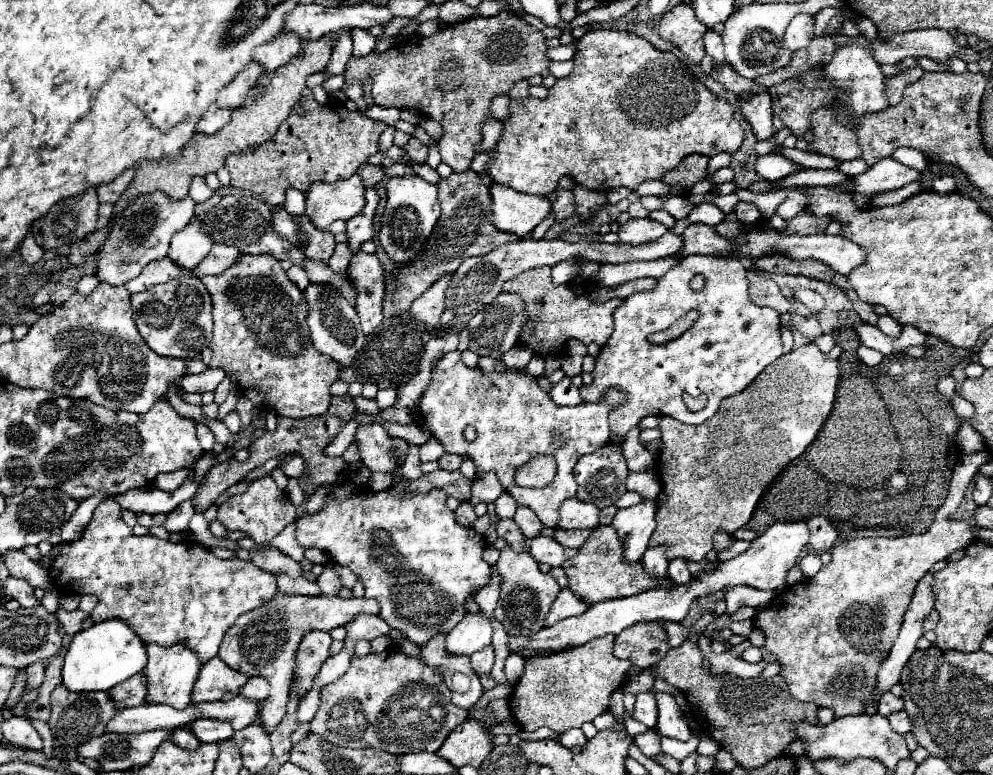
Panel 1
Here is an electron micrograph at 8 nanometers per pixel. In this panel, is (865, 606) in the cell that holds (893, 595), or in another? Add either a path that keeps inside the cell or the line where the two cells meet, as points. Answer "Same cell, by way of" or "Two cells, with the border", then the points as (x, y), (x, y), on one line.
Same cell, by way of (873, 615)

